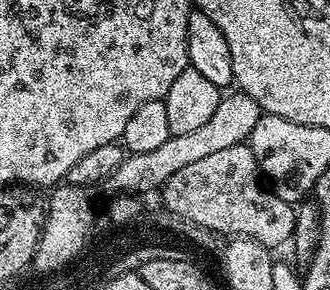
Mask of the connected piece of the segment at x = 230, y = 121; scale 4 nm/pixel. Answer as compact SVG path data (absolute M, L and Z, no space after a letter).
M235 90L227 95L220 99L217 110L213 110L213 118L209 118L209 122L204 122L197 130L190 134L171 135L162 146L157 146L157 150L124 155L117 170L113 170L113 174L102 181L101 188L108 194L139 194L137 192L151 192L154 188L156 191L162 189L163 183L171 180L173 174L177 174L177 170L182 170L184 166L190 166L209 154L218 154L229 146L244 143L250 137L253 126L257 126L261 115L260 106L243 91Z

